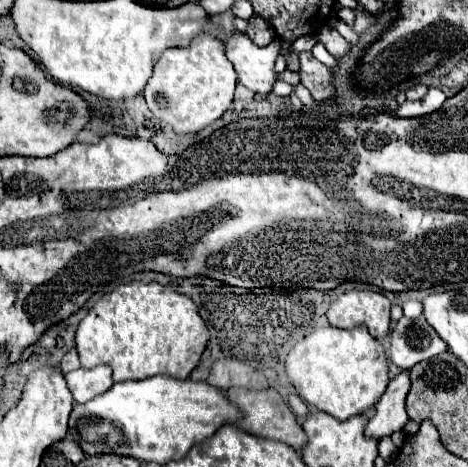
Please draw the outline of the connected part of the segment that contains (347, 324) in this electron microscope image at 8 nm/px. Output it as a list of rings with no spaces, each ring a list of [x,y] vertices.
[[[352,289],[330,305],[326,317],[330,325],[340,329],[366,325],[372,337],[382,339],[390,331],[390,301],[376,291]]]

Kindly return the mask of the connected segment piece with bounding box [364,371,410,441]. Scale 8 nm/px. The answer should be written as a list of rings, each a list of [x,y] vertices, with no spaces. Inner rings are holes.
[[[400,373],[388,383],[386,393],[376,403],[376,415],[368,421],[364,435],[376,441],[390,437],[394,431],[402,431],[408,423],[408,415],[404,409],[404,401],[410,389],[408,373]]]

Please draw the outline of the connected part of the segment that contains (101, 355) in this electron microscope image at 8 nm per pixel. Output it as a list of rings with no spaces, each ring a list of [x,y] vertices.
[[[158,273],[157,281],[151,282],[144,282],[134,276],[115,279],[115,289],[108,290],[78,325],[76,349],[84,369],[92,369],[96,365],[110,365],[114,371],[114,381],[140,381],[154,375],[186,379],[192,373],[192,369],[200,363],[210,333],[206,323],[198,315],[196,303],[190,297],[176,293],[170,285],[162,285],[164,277],[170,276]]]

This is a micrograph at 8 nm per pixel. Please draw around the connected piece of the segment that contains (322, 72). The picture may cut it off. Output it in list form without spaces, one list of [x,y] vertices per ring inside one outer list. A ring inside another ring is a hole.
[[[300,53],[300,77],[302,85],[312,93],[316,101],[328,99],[336,93],[334,85],[334,73],[330,67],[322,65],[318,59],[312,57],[312,53]]]

